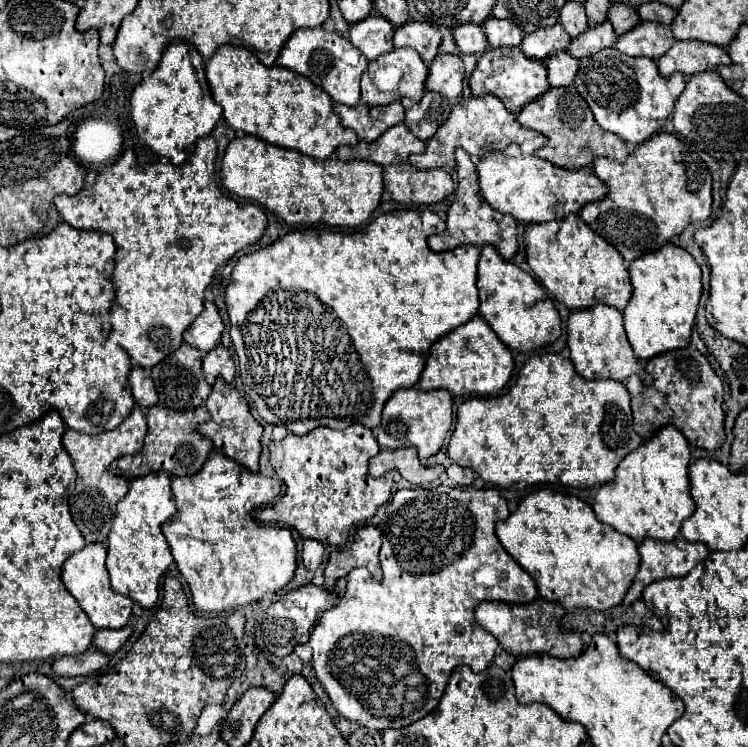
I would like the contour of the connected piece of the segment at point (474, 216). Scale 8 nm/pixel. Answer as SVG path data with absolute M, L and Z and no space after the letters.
M457 149L455 157L457 157L457 189L455 189L455 195L453 195L453 203L447 211L447 229L441 235L429 237L431 251L449 251L449 249L455 249L457 245L473 243L473 245L481 245L481 247L483 245L493 245L505 261L513 259L517 249L519 249L517 221L509 215L501 215L493 207L489 209L483 195L479 193L477 169L475 169L475 163L471 161L471 155L463 149Z

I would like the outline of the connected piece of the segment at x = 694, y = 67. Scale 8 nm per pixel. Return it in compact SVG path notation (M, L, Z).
M675 41L669 53L657 59L661 77L671 77L677 71L683 75L695 75L713 71L719 65L731 65L727 49L699 41Z

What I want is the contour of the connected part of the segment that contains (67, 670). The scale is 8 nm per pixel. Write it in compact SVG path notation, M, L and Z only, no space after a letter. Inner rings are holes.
M87 649L81 655L65 655L53 663L57 675L75 677L75 675L91 675L103 669L109 663L109 655L101 649Z

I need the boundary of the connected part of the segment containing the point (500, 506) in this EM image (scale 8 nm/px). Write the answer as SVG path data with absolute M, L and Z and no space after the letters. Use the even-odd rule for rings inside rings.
M437 487L437 489L401 489L393 495L391 503L387 505L387 517L385 521L381 523L381 529L383 529L383 547L381 547L381 565L383 565L383 581L381 583L375 583L373 577L369 575L369 571L363 571L363 569L355 569L349 573L347 577L347 593L343 595L341 603L329 611L325 611L317 625L313 627L313 633L311 633L311 639L309 639L309 645L313 647L313 669L317 673L317 679L321 681L321 685L325 687L333 707L347 719L351 721L359 721L363 727L367 729L375 729L375 731L385 731L385 729L401 729L401 727L407 727L419 719L423 719L425 715L429 715L437 705L439 705L439 699L445 691L445 685L449 681L449 675L451 671L457 667L457 665L469 665L475 673L481 673L483 669L487 669L495 657L495 651L497 651L497 639L483 631L477 621L475 621L475 607L481 603L481 601L487 601L487 599L499 599L499 601L507 601L507 603L513 603L513 605L523 605L523 603L531 603L533 599L537 599L537 585L533 581L533 577L501 547L497 535L495 535L495 523L501 521L501 519L507 519L509 517L509 509L507 509L507 501L505 497L501 497L501 493L497 489L481 489L481 491L475 491L475 489L451 489L451 487ZM481 565L493 565L497 571L499 571L499 583L495 587L479 587L475 581L473 581L473 573L481 567Z

